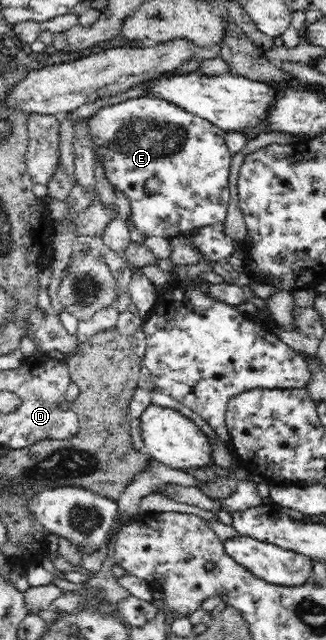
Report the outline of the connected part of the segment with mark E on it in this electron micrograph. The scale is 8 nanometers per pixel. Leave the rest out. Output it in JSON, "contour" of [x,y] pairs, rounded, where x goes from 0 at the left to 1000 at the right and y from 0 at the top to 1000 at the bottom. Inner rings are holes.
{"contour":[[[448,148],[383,156],[362,164],[313,167],[264,188],[291,252],[310,255],[325,280],[353,298],[374,298],[393,308],[405,327],[396,341],[423,361],[448,370],[518,375],[534,369],[595,364],[610,355],[684,348],[706,320],[699,270],[715,244],[696,233],[687,205],[503,155]],[[460,280],[479,280],[482,302],[448,295],[448,283]]]}

